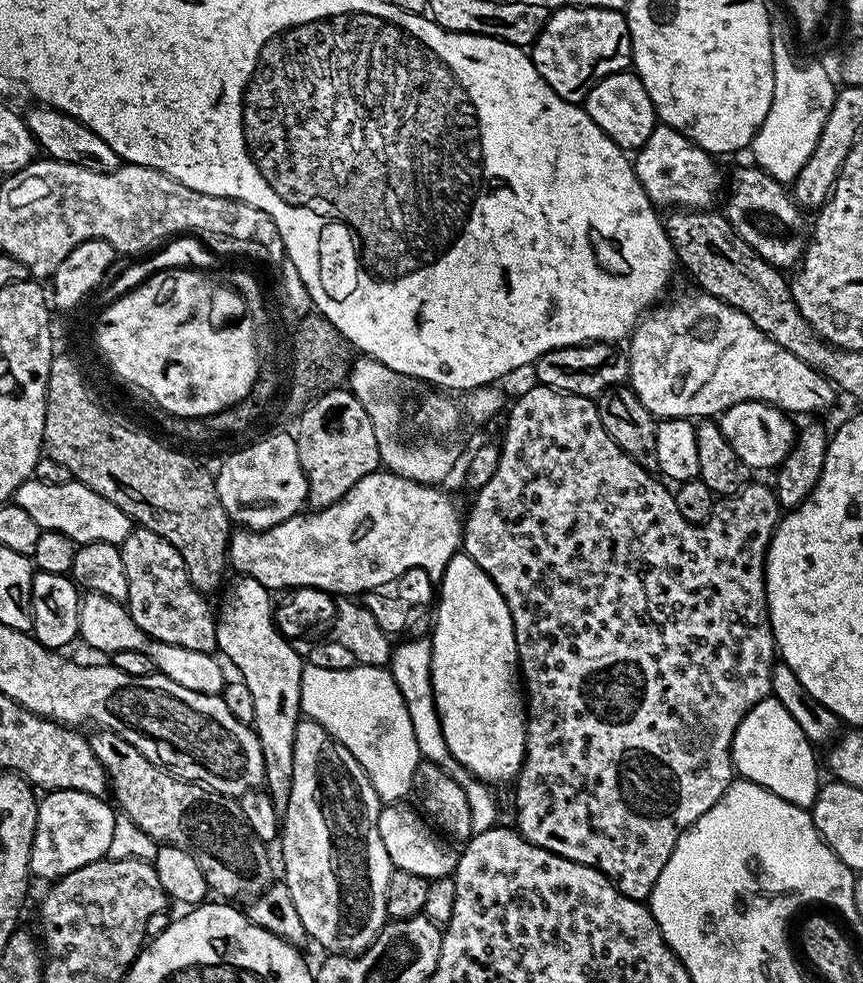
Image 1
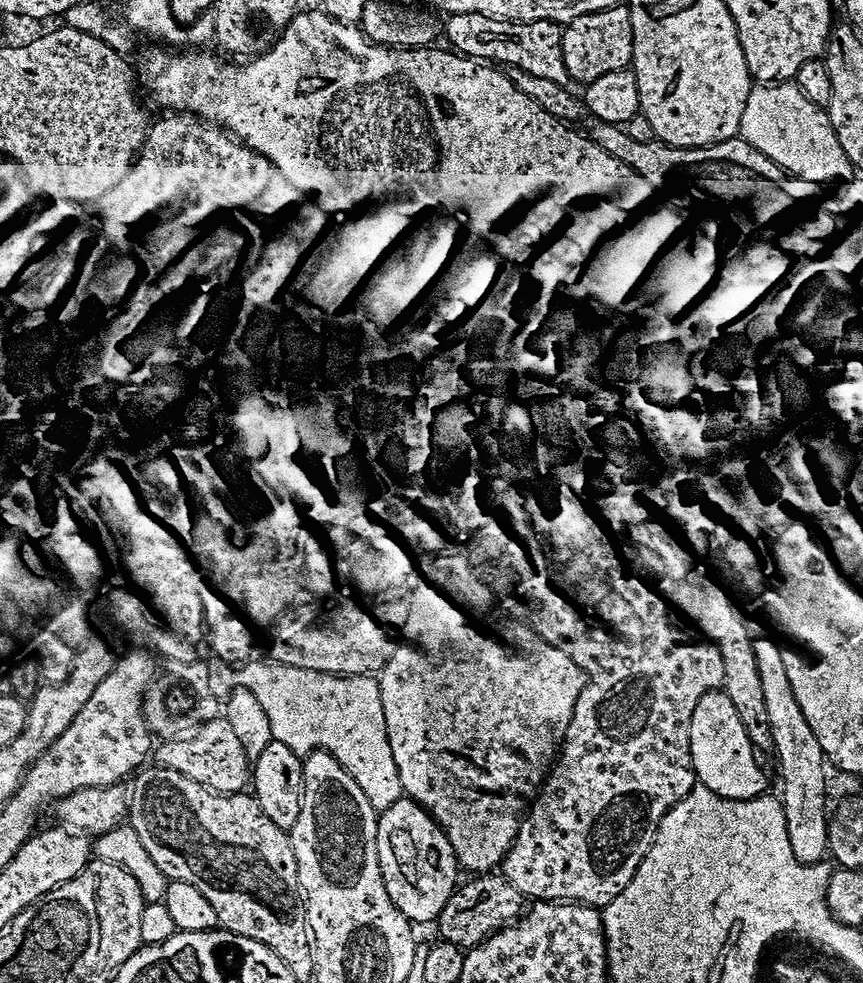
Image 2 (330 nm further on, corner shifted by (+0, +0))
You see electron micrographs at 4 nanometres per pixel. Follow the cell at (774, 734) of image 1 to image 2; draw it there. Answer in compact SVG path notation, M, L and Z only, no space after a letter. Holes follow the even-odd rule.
M722 690L698 698L694 718L690 718L690 754L697 781L726 800L752 800L765 791L764 772L756 761L758 753L742 726L742 718Z

